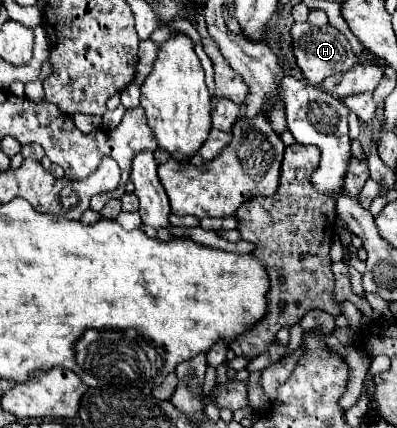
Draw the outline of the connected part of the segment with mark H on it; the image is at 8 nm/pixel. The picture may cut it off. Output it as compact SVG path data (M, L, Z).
M294 23L290 29L290 35L292 35L292 51L296 57L296 63L310 85L320 85L326 77L334 73L344 73L356 65L356 55L348 39L332 25L316 27L310 23Z

